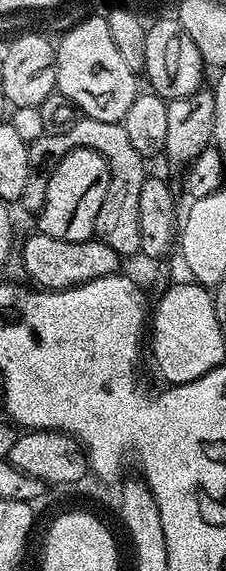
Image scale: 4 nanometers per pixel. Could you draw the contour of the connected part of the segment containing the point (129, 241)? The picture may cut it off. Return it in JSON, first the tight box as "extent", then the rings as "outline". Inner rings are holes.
{"extent":[29,116,149,256],"outline":[[[86,116],[80,117],[79,121],[73,124],[73,128],[60,134],[44,132],[38,140],[30,143],[29,158],[47,158],[47,154],[55,154],[55,150],[59,150],[59,142],[63,142],[63,146],[69,146],[72,150],[89,148],[103,155],[104,160],[109,164],[111,183],[109,192],[105,192],[105,204],[101,204],[101,212],[96,222],[98,241],[104,242],[121,256],[138,255],[141,251],[141,184],[145,184],[149,170],[143,167],[146,166],[145,159],[137,152],[137,148],[133,148],[122,122],[106,122]]]}

